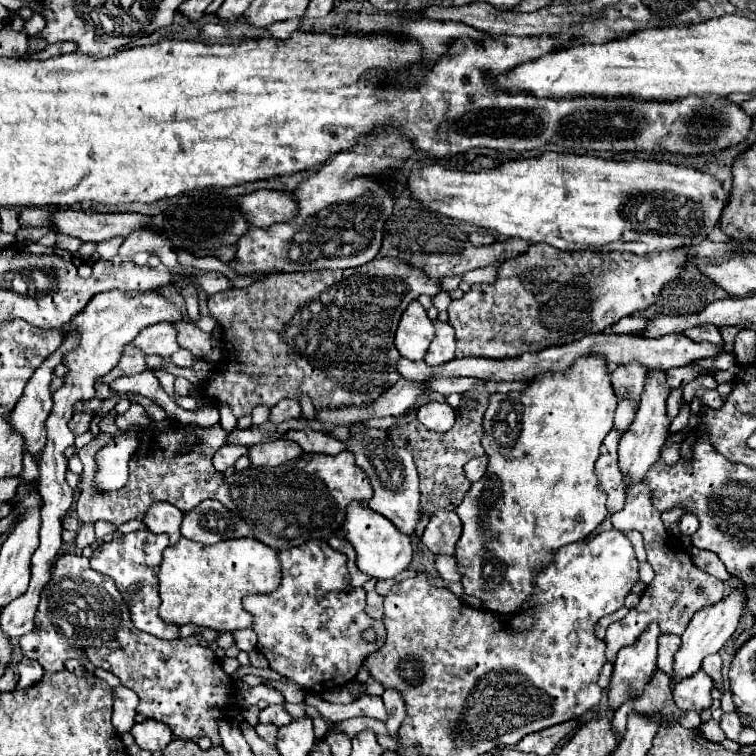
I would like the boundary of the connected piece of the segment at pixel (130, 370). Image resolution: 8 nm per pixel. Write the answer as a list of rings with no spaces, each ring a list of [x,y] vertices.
[[[127,345],[123,355],[121,355],[121,361],[119,365],[110,371],[106,376],[101,377],[101,381],[106,384],[110,384],[112,381],[115,381],[117,377],[121,375],[135,375],[135,373],[141,373],[145,371],[147,365],[145,365],[145,355],[141,351],[137,351],[135,347]]]

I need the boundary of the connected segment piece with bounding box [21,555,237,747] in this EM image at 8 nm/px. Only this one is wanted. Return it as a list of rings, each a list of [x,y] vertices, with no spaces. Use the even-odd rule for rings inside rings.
[[[61,555],[55,559],[55,565],[51,569],[51,581],[47,581],[41,593],[35,625],[35,631],[21,637],[21,653],[23,657],[37,661],[47,673],[63,671],[67,659],[83,659],[85,651],[85,657],[89,659],[89,663],[93,663],[93,667],[111,671],[121,679],[125,687],[131,687],[139,695],[137,713],[153,719],[161,717],[161,721],[171,727],[177,739],[197,741],[201,737],[209,737],[213,747],[221,745],[219,721],[227,717],[227,711],[233,709],[237,701],[233,695],[231,677],[219,667],[215,653],[211,649],[201,647],[195,637],[163,641],[135,629],[129,617],[127,603],[117,591],[113,579],[93,571],[87,557]]]

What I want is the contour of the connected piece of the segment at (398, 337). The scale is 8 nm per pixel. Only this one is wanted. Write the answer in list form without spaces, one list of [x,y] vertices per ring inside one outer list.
[[[411,301],[411,305],[405,309],[399,321],[395,333],[395,347],[403,357],[411,361],[421,361],[433,337],[435,337],[435,327],[427,317],[425,309],[421,307],[419,301]]]

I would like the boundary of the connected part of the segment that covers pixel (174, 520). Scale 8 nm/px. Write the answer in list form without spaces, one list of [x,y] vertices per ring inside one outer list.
[[[157,501],[147,509],[143,523],[151,533],[167,533],[171,539],[171,545],[175,545],[181,537],[179,533],[181,519],[183,519],[183,513],[175,505]]]

